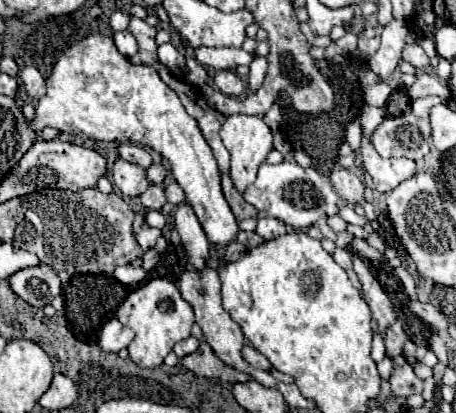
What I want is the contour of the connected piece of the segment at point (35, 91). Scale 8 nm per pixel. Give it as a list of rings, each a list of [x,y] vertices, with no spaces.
[[[24,67],[24,69],[20,71],[20,79],[24,81],[26,93],[28,93],[32,99],[44,97],[44,93],[46,93],[44,77],[40,75],[40,71],[38,71],[36,67]]]

